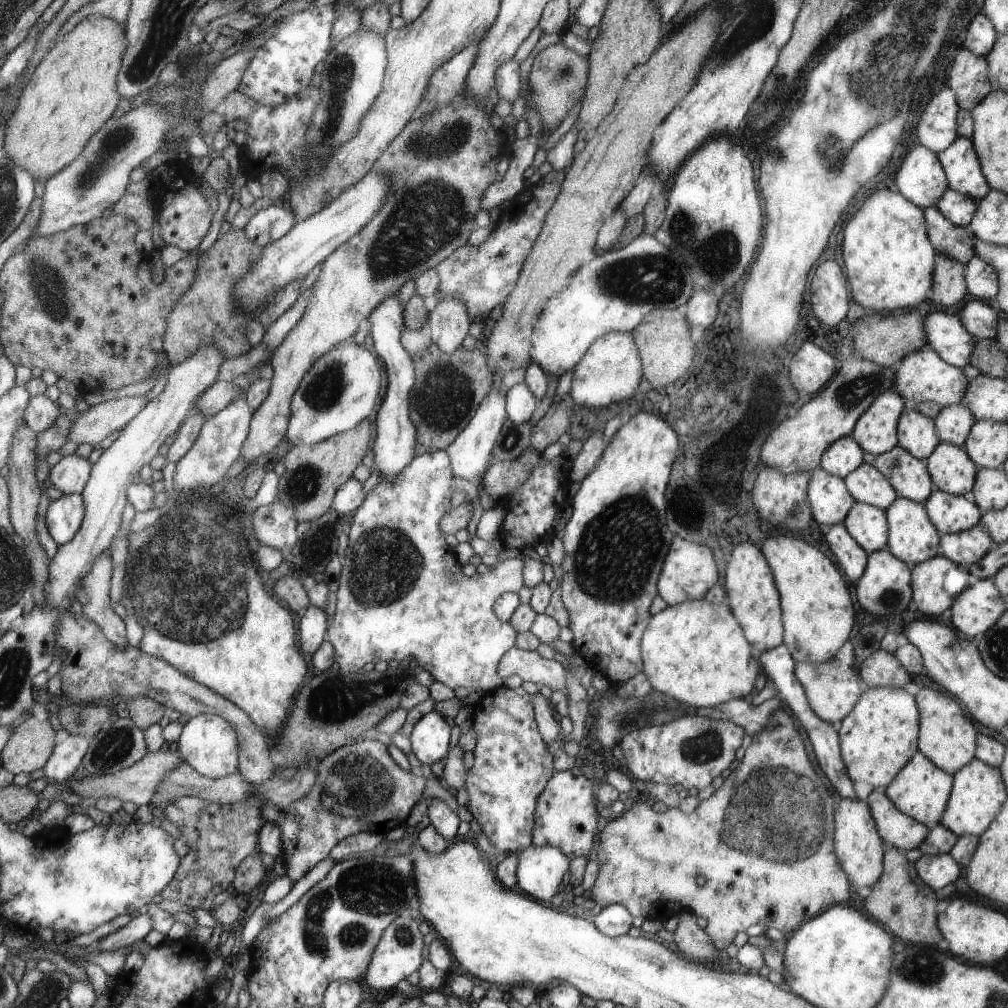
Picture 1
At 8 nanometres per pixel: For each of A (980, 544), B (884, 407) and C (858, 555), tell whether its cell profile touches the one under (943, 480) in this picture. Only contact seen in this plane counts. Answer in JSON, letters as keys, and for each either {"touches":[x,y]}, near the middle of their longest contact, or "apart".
{"A":"apart","B":"apart","C":"apart"}

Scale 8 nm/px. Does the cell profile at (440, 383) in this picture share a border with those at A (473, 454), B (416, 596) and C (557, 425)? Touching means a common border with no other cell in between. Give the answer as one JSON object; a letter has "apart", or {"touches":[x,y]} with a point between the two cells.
{"A":{"touches":[469,420]},"B":{"touches":[434,450]},"C":"apart"}

